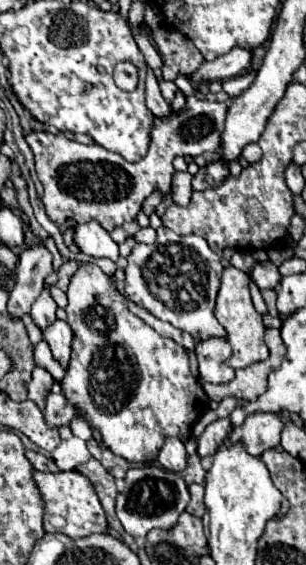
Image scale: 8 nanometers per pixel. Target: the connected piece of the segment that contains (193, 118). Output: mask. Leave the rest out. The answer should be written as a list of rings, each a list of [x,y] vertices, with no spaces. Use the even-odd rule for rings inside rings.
[[[195,95],[187,97],[187,107],[183,111],[171,113],[169,117],[163,117],[163,119],[155,119],[155,127],[151,131],[151,147],[139,163],[127,163],[121,155],[115,155],[113,151],[107,151],[99,145],[83,145],[83,143],[73,141],[69,137],[53,135],[47,131],[33,131],[33,133],[25,135],[25,141],[35,155],[37,175],[45,187],[43,205],[45,205],[47,217],[57,227],[65,227],[71,221],[85,223],[85,221],[97,219],[103,225],[103,229],[107,229],[107,231],[113,231],[115,227],[119,227],[123,223],[135,221],[143,201],[153,191],[157,191],[157,189],[163,193],[171,191],[171,177],[173,177],[173,165],[171,163],[177,155],[197,157],[197,155],[205,155],[205,153],[215,153],[221,147],[221,133],[225,129],[225,115],[227,115],[227,103],[219,103],[219,101],[211,103],[207,99],[197,99]]]

